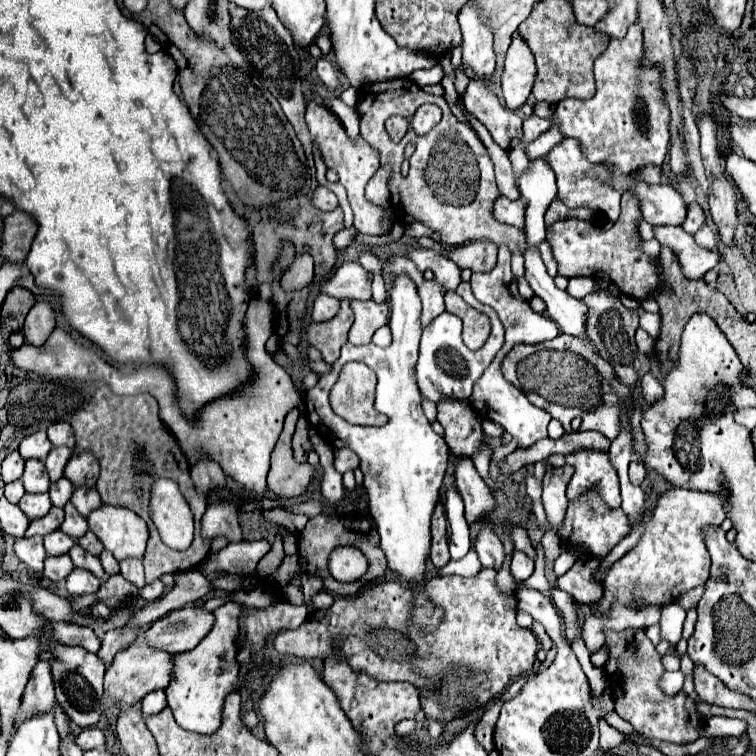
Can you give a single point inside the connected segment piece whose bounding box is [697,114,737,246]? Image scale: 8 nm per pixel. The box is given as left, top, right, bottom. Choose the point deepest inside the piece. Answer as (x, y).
(722, 193)

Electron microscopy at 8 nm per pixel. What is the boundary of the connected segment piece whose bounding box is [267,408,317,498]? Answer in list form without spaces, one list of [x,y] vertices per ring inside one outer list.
[[[291,410],[285,416],[283,432],[271,454],[271,470],[267,476],[267,486],[277,498],[293,498],[303,494],[315,480],[317,470],[313,466],[299,466],[291,456],[291,436],[299,420],[299,410]]]

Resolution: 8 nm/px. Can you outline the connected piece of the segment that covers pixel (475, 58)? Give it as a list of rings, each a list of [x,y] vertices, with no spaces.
[[[465,4],[459,12],[459,24],[463,32],[463,66],[469,66],[475,78],[489,80],[495,72],[495,52],[493,52],[493,32],[479,20],[477,10]]]

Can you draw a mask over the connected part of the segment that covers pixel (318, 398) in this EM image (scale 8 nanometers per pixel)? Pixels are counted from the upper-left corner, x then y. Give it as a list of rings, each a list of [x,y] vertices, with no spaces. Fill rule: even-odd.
[[[397,274],[391,278],[391,294],[395,294],[395,306],[391,308],[391,332],[393,332],[393,342],[389,348],[377,348],[373,342],[365,344],[365,346],[353,346],[353,344],[345,344],[341,348],[341,356],[339,360],[333,364],[333,372],[319,376],[317,384],[313,388],[309,388],[305,392],[305,410],[307,410],[307,420],[309,424],[319,430],[319,434],[333,446],[333,448],[351,448],[359,458],[361,458],[361,472],[365,476],[365,490],[369,494],[369,514],[375,518],[377,528],[379,528],[379,536],[381,536],[381,548],[387,556],[389,562],[389,570],[395,572],[403,582],[411,584],[415,588],[413,594],[413,610],[411,610],[411,624],[415,628],[419,628],[421,632],[435,632],[437,624],[443,618],[443,608],[439,608],[437,604],[433,604],[429,600],[429,596],[425,596],[425,592],[421,592],[417,586],[423,584],[425,580],[425,570],[427,570],[427,556],[429,556],[429,548],[431,548],[431,516],[433,516],[433,508],[435,502],[439,498],[439,490],[441,490],[441,482],[447,470],[447,462],[449,462],[449,448],[445,444],[445,440],[433,432],[429,420],[425,418],[423,410],[421,410],[421,392],[417,388],[417,378],[415,378],[415,364],[419,358],[419,338],[421,338],[421,298],[417,296],[417,286],[415,282],[407,276],[407,274]],[[347,362],[365,362],[375,374],[377,374],[377,385],[375,393],[374,406],[380,412],[389,416],[389,422],[385,426],[353,426],[349,422],[345,422],[341,416],[337,416],[331,406],[329,406],[329,392],[333,388],[333,384],[337,382],[337,376],[343,368],[343,364]]]

